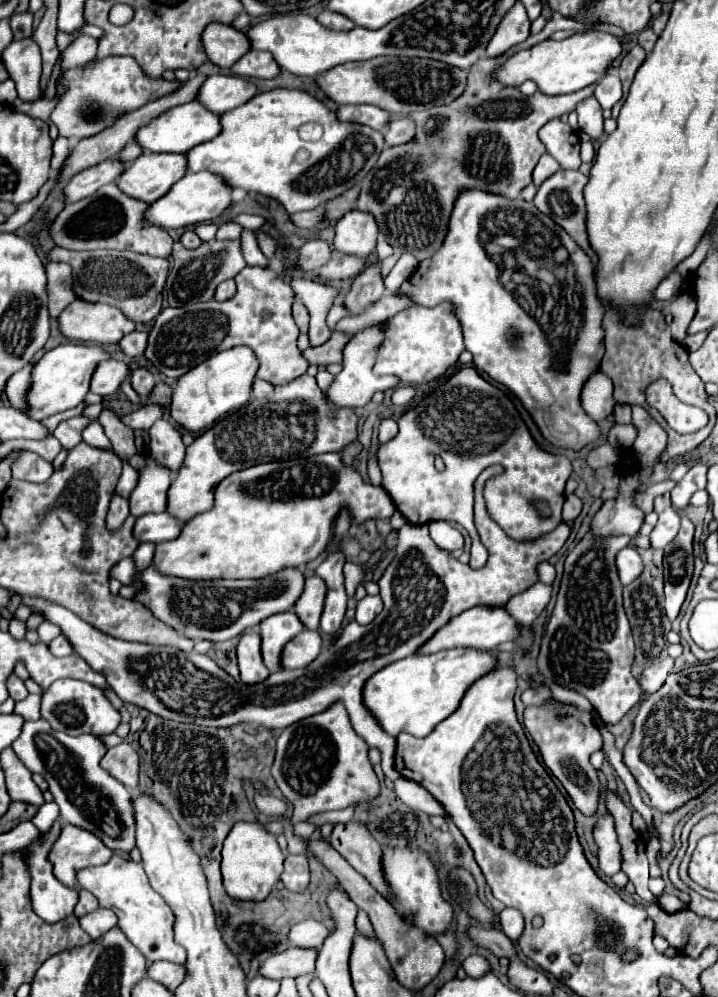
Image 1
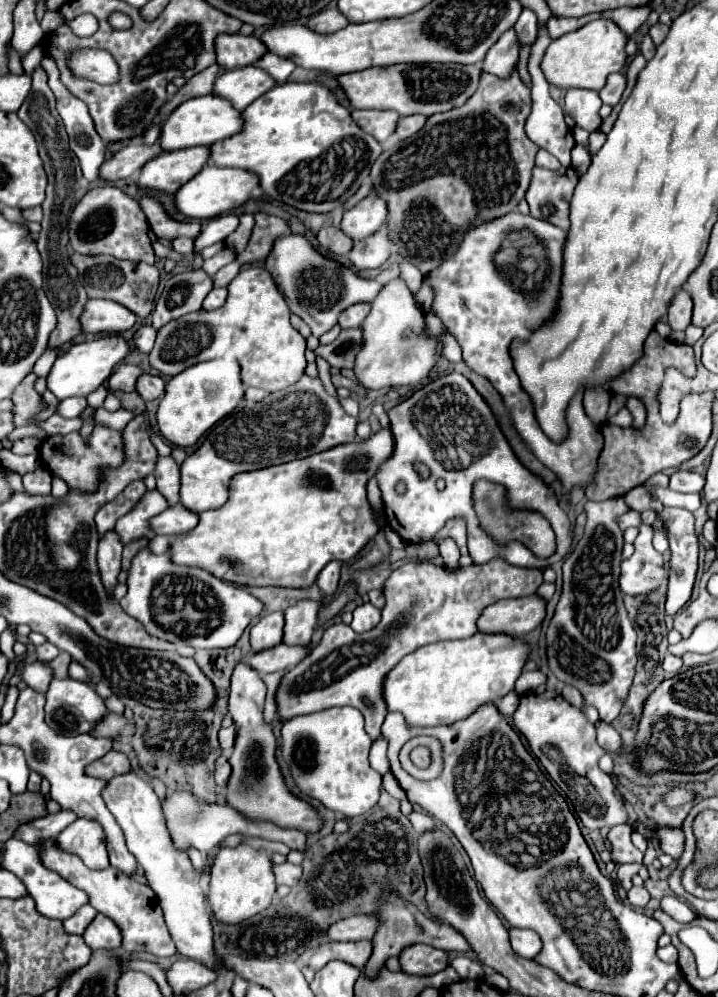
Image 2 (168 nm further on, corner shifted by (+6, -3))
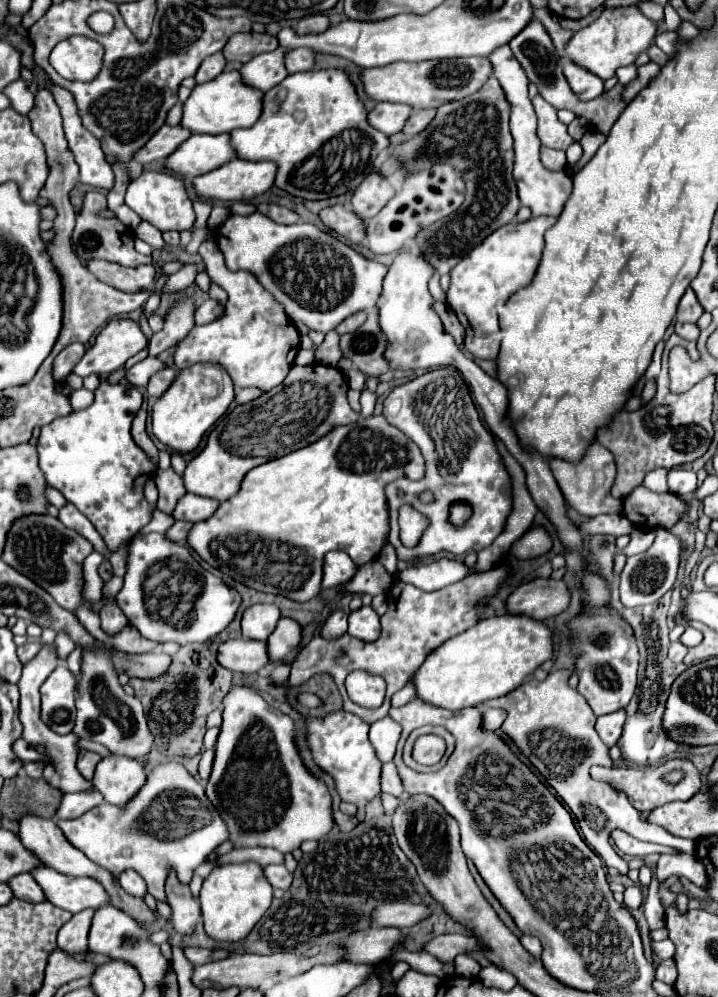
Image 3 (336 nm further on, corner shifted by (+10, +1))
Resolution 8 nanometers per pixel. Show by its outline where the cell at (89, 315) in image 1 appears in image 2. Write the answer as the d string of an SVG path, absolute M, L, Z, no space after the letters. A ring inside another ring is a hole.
M91 299L81 315L85 333L123 333L135 325L135 315L109 299Z

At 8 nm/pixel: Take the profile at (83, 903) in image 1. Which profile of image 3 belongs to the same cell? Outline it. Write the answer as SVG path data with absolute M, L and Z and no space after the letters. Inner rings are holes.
M85 909L77 915L73 915L61 929L59 929L59 937L57 943L63 951L67 953L77 953L77 951L87 951L87 933L91 927L91 917L93 917L93 909Z

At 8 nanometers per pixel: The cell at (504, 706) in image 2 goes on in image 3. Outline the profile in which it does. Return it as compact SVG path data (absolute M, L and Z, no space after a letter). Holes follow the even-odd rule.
M495 707L485 709L485 713L483 713L483 725L489 731L497 731L503 725L505 717L507 717L507 713L503 709L495 709Z

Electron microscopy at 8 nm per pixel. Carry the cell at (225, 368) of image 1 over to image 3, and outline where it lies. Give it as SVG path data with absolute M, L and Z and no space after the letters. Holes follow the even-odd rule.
M195 363L181 369L173 385L153 405L153 435L179 453L193 451L201 443L205 431L229 409L233 399L233 381L219 363Z

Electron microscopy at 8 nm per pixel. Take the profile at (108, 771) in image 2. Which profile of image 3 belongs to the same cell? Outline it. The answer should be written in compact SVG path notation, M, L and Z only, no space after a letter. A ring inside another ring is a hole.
M81 751L79 753L79 761L77 761L77 769L79 769L79 773L85 777L85 779L93 779L93 773L95 773L95 767L97 767L97 763L101 761L103 757L101 755L97 755L97 753L91 753L91 751Z

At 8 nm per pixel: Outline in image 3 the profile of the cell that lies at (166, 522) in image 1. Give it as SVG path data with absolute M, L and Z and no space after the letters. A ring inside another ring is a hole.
M185 493L179 501L177 507L173 511L173 519L175 521L191 521L197 523L201 519L207 519L213 515L213 511L217 509L217 501L209 501L207 497L197 497L193 493Z

